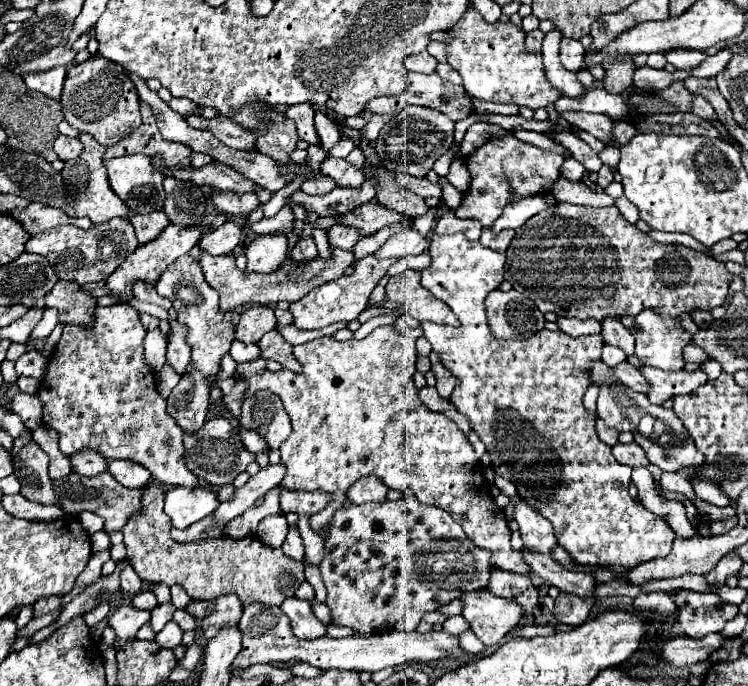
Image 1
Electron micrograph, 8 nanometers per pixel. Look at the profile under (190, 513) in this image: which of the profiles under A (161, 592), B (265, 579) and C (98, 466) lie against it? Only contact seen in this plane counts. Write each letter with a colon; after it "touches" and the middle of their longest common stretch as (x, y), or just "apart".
A: apart
B: touches (165, 511)
C: apart

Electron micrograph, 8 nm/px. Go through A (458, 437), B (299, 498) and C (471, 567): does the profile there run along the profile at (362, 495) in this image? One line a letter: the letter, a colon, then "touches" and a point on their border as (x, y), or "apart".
A: touches (362, 478)
B: apart
C: touches (366, 502)

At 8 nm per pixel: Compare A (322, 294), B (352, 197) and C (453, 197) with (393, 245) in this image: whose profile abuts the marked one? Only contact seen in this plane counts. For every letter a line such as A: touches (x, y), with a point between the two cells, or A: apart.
A: touches (384, 256)
B: apart
C: apart

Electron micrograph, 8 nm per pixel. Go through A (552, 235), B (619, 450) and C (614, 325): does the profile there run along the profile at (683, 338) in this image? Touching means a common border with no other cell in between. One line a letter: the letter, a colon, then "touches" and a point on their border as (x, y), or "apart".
A: touches (656, 312)
B: apart
C: touches (634, 340)

